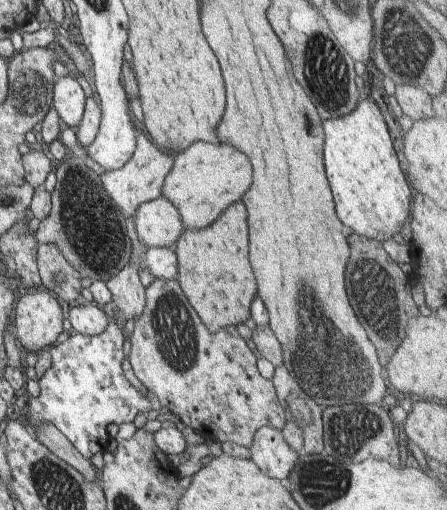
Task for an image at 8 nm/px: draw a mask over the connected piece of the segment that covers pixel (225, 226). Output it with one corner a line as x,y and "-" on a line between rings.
242,202
228,206
222,216
204,229
184,230
174,246
177,278
190,306
212,334
245,323
257,296
257,285
248,254
248,226

